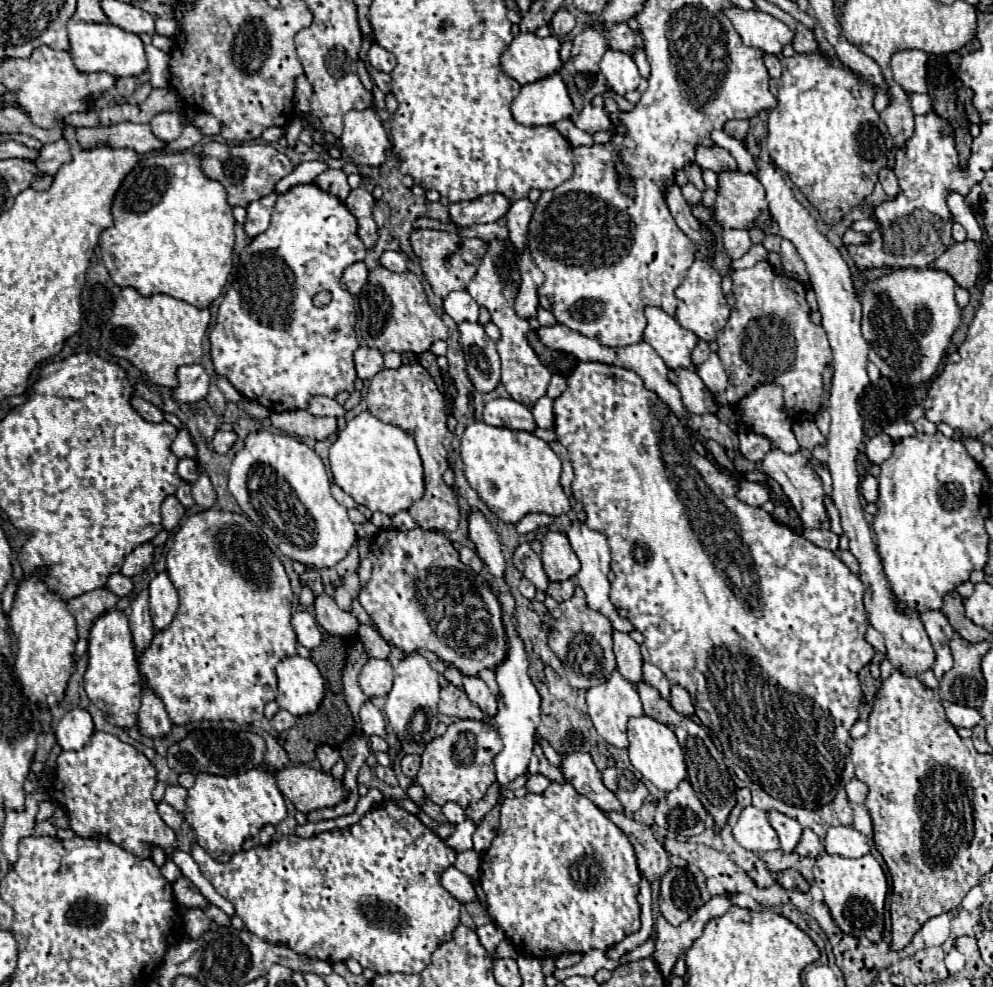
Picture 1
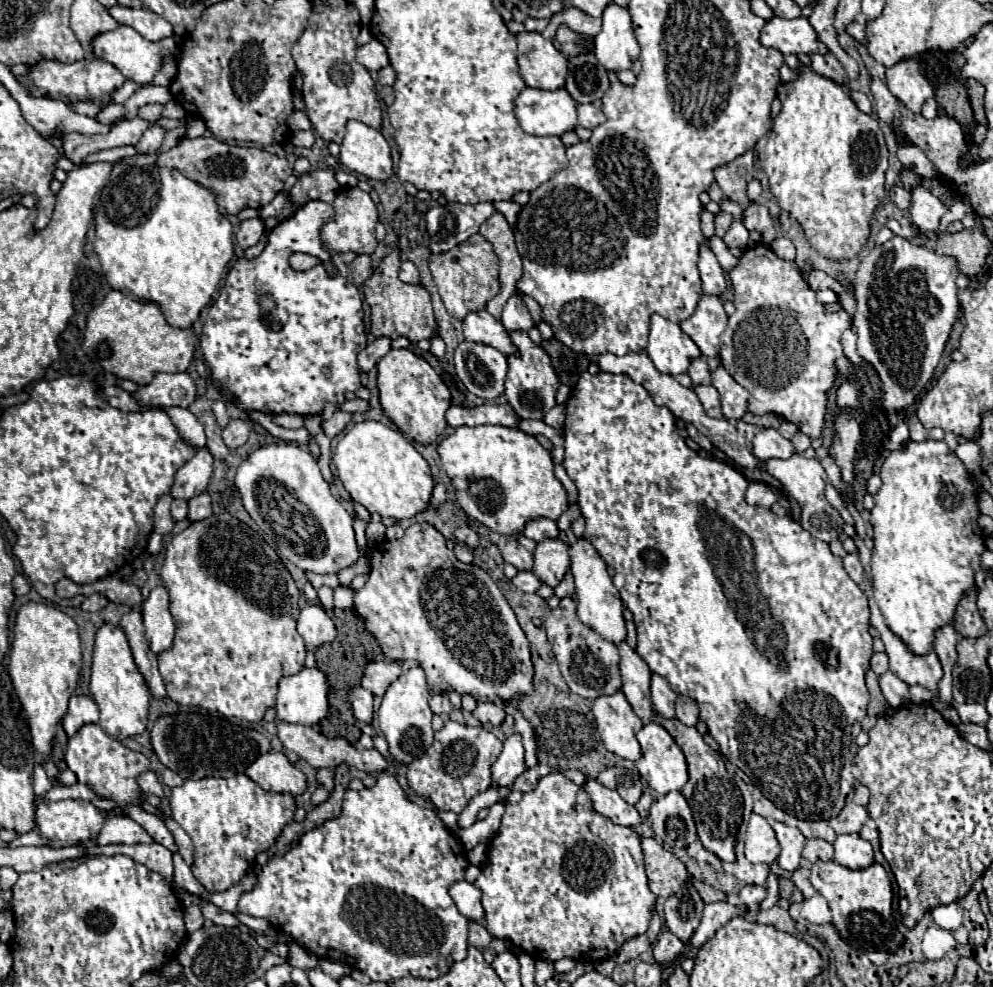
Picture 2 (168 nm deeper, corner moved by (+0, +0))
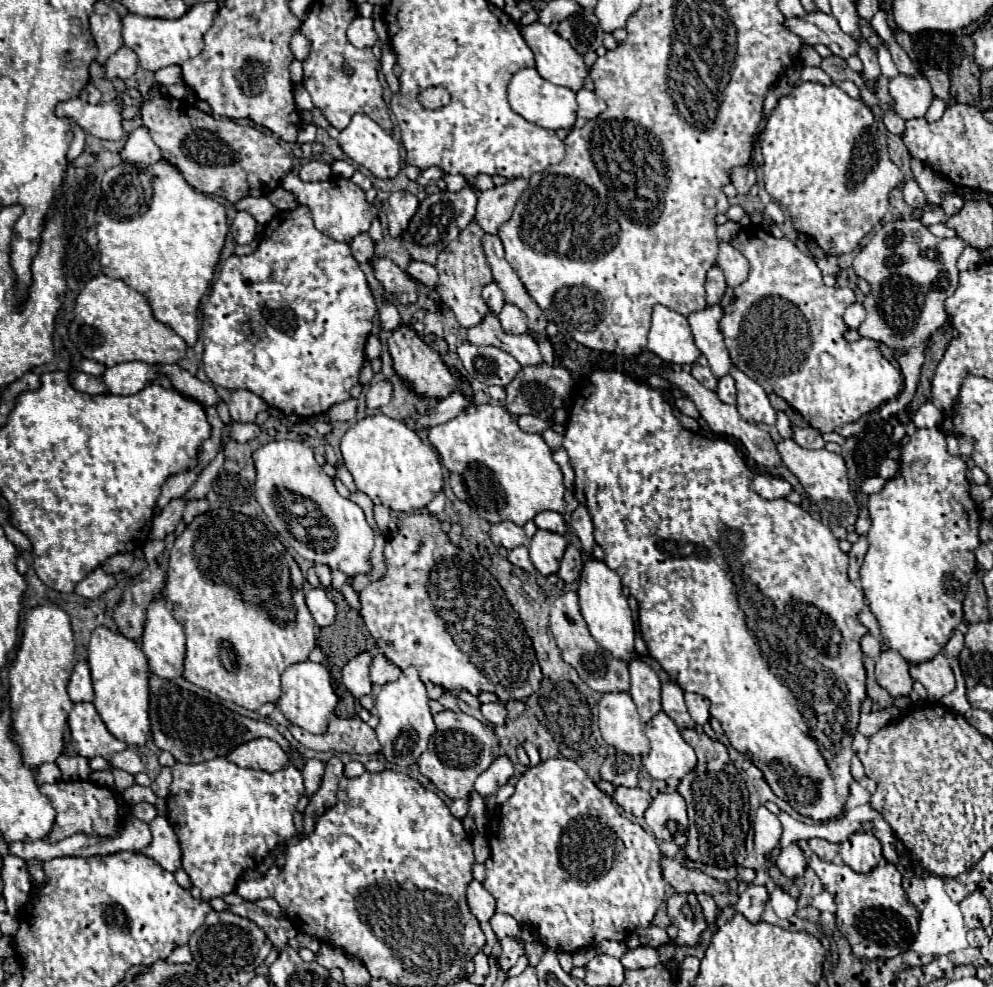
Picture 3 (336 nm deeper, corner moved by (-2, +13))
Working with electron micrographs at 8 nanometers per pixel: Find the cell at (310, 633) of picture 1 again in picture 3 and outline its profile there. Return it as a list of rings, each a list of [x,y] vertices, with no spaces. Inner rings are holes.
[[[312,588],[308,594],[306,594],[306,604],[316,620],[316,624],[322,628],[322,626],[330,626],[336,618],[336,608],[334,608],[334,602],[326,596],[326,592],[322,588]]]

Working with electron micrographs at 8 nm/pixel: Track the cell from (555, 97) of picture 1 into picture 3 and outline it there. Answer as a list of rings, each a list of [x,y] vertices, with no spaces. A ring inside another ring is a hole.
[[[524,68],[518,70],[510,84],[508,84],[508,102],[510,108],[514,112],[518,112],[522,118],[526,118],[528,122],[542,126],[542,128],[550,128],[550,130],[558,130],[558,128],[572,128],[574,120],[576,120],[576,94],[570,88],[564,86],[556,86],[548,80],[544,80],[536,68]]]

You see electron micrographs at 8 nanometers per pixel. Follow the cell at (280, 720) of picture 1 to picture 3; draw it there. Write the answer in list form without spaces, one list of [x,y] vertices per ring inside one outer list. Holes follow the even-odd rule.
[[[338,718],[330,720],[326,734],[310,734],[298,726],[290,726],[292,736],[310,750],[320,752],[344,752],[344,754],[378,754],[380,744],[376,732],[356,718]]]

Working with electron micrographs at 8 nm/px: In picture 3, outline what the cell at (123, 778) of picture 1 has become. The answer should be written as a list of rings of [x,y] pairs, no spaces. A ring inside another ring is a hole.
[[[92,702],[74,704],[68,724],[72,730],[72,746],[76,754],[96,754],[110,760],[112,754],[128,748],[106,730]]]

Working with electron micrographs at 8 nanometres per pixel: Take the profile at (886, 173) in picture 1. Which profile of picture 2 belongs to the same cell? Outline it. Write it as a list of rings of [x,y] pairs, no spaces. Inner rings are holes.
[[[892,185],[890,187],[890,199],[900,207],[900,209],[908,209],[908,205],[910,205],[910,193],[904,189],[904,187],[900,187],[900,185]]]

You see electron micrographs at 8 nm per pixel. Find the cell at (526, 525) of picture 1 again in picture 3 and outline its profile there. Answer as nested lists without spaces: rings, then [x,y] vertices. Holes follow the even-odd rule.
[[[540,512],[536,518],[534,518],[536,526],[542,528],[542,530],[550,530],[550,532],[556,532],[556,534],[564,534],[566,532],[566,522],[564,522],[564,516],[558,514],[558,512]]]

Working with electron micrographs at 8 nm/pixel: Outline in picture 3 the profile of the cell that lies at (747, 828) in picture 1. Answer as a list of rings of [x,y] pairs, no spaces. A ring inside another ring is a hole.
[[[760,806],[756,810],[754,818],[754,846],[758,854],[770,854],[780,842],[782,836],[782,824],[776,814],[772,814],[768,808]]]

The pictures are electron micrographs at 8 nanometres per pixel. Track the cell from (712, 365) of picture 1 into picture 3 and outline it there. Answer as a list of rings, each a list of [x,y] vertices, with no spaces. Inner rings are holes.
[[[732,368],[730,376],[736,380],[736,390],[738,390],[736,406],[738,406],[738,412],[744,416],[744,420],[748,420],[750,424],[764,422],[772,426],[776,422],[778,412],[772,408],[764,388],[752,378],[748,378],[744,372],[740,372],[738,368]]]

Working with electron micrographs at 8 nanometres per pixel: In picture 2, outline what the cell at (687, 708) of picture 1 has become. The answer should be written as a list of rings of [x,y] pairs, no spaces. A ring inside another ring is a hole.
[[[678,695],[678,701],[676,701],[676,717],[678,717],[684,725],[696,725],[696,721],[698,721],[696,701],[692,701],[692,697]]]

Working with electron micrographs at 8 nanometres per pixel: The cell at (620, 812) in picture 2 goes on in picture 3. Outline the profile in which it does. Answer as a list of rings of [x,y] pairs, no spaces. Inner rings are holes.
[[[616,788],[614,792],[614,802],[618,802],[628,814],[634,814],[634,816],[642,816],[646,812],[646,808],[650,806],[650,792],[648,790],[642,790],[642,788]]]

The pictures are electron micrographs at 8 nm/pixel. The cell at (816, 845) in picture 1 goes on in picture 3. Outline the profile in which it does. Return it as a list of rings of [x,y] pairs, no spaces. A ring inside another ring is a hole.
[[[810,838],[808,840],[808,846],[812,848],[812,852],[818,858],[822,858],[826,862],[832,862],[834,856],[836,856],[836,852],[838,852],[838,844],[832,844],[832,842],[824,840],[824,838]]]

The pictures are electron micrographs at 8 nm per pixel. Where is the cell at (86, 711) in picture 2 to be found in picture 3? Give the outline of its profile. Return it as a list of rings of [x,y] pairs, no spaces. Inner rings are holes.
[[[86,660],[76,662],[70,684],[68,684],[68,694],[72,702],[92,702],[94,700],[92,678],[90,678],[90,668]]]

